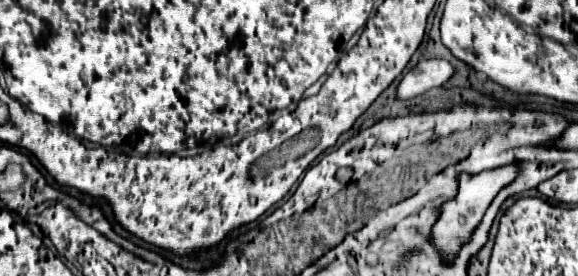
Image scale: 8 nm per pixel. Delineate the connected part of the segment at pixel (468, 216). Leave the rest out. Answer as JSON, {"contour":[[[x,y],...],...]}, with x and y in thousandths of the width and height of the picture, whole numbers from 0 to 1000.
{"contour":[[[879,594],[879,601],[858,609],[858,616],[841,616],[841,623],[830,623],[830,630],[820,630],[820,638],[806,638],[806,630],[796,638],[792,710],[765,746],[761,797],[747,833],[747,877],[772,928],[772,942],[779,942],[779,928],[792,920],[799,877],[810,870],[810,855],[820,841],[827,804],[834,797],[834,783],[837,783],[841,754],[848,746],[851,717],[862,703],[865,681],[872,681],[875,667],[882,667],[889,652],[893,623],[896,623],[896,609],[889,594]]]}

